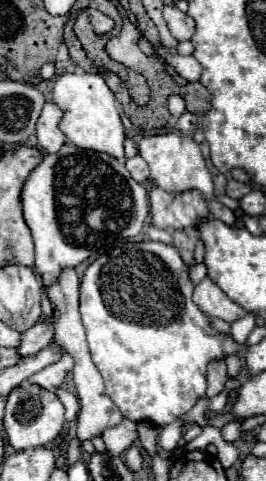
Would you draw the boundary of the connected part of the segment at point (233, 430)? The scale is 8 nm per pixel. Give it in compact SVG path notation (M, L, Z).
M231 421L231 423L227 423L223 429L221 429L221 433L223 433L223 439L227 441L227 443L233 443L233 441L237 441L239 439L239 435L241 435L241 421Z

